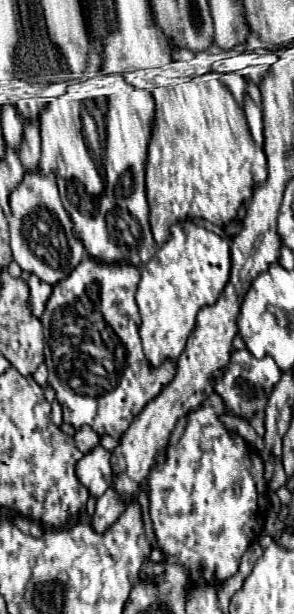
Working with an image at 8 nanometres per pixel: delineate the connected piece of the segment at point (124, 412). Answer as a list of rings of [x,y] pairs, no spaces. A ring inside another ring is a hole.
[[[84,255],[80,265],[66,279],[54,285],[54,291],[42,315],[48,383],[56,391],[56,399],[62,405],[64,421],[70,423],[74,429],[90,425],[98,435],[110,435],[116,441],[146,407],[146,403],[150,403],[174,379],[176,373],[174,361],[166,361],[158,369],[152,369],[148,367],[148,361],[142,353],[138,335],[140,317],[134,299],[138,281],[140,271],[132,265],[102,265]],[[100,283],[106,283],[106,293],[100,289]]]

